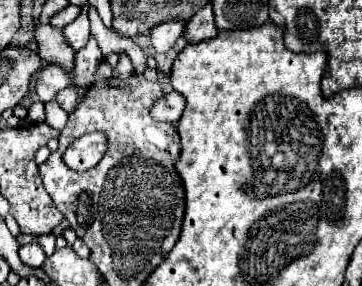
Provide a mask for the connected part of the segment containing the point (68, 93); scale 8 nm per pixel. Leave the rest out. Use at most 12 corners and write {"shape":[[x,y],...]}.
{"shape":[[75,84],[57,94],[57,102],[67,114],[79,104]]}

